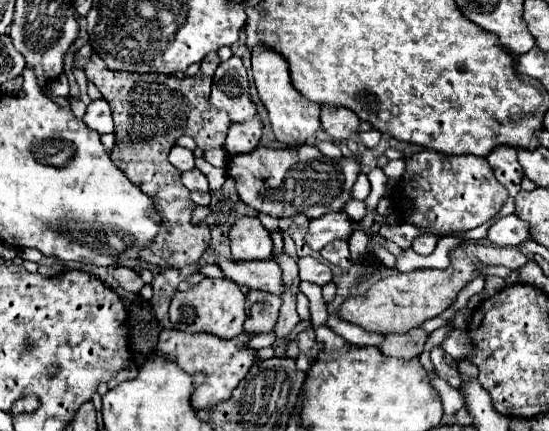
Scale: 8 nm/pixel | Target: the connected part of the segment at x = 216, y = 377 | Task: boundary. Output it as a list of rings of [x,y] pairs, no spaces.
[[[163,329],[159,333],[159,341],[155,347],[157,357],[165,357],[179,365],[183,371],[187,371],[193,379],[195,391],[191,395],[191,405],[195,411],[205,407],[215,407],[217,403],[223,403],[231,397],[231,391],[237,387],[237,383],[247,375],[249,367],[257,363],[255,351],[247,349],[245,343],[251,339],[251,335],[241,333],[233,339],[221,339],[207,333],[189,335],[175,329]]]

